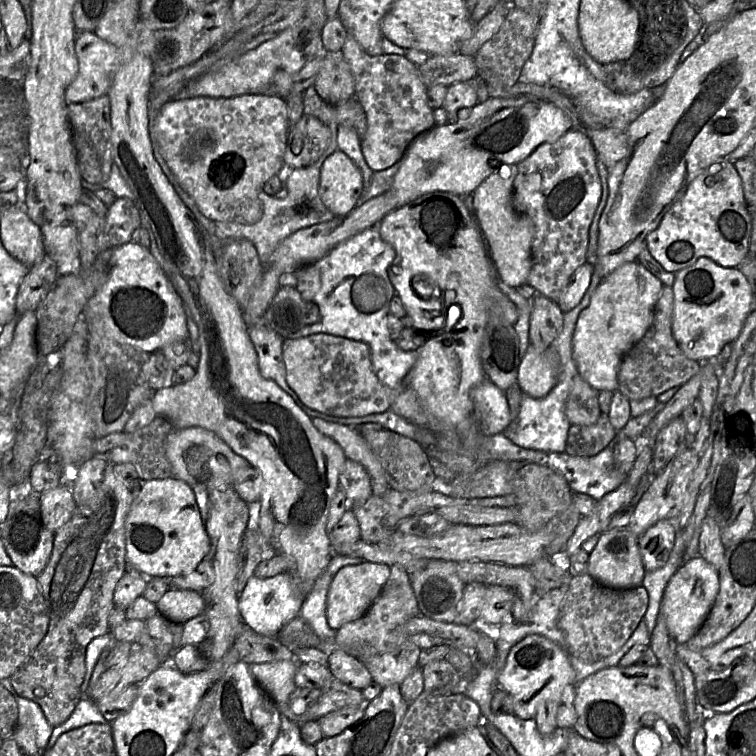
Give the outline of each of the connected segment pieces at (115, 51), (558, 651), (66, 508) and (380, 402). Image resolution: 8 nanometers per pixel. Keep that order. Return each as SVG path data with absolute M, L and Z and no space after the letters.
M80 32L75 41L78 72L65 91L65 101L69 105L86 102L102 95L108 95L112 79L121 65L119 49L96 35L95 32Z
M535 634L526 636L511 648L505 666L497 676L497 684L512 698L512 715L522 720L534 718L538 706L545 700L562 704L565 689L575 683L576 674L567 648Z
M62 483L40 494L40 504L42 520L54 533L71 518L76 509L68 483Z
M323 333L289 338L283 342L282 359L287 384L313 410L336 417L361 417L391 408L393 393L373 372L370 348L364 342Z

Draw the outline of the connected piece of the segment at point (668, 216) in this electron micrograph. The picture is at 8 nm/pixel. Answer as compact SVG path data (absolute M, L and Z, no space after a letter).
M725 159L712 163L688 186L685 194L665 214L660 225L646 237L651 255L670 273L693 265L698 258L707 257L724 268L737 268L750 253L752 215L747 206L740 176L735 165Z

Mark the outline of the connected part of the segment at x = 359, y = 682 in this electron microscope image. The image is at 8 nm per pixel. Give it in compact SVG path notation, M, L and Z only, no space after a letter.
M336 650L328 654L327 666L335 679L342 683L363 690L372 681L372 676L363 662L342 650Z

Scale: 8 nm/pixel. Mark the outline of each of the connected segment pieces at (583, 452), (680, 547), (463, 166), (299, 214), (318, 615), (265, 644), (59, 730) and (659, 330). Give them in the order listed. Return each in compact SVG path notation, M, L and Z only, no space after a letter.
M601 413L592 425L572 425L568 432L566 452L573 456L590 457L607 448L617 435L609 415Z
M677 530L674 545L667 562L656 570L646 572L643 579L642 586L648 594L648 606L642 621L646 624L650 639L657 622L665 587L674 573L684 563L684 550L685 542L683 532Z
M490 97L489 99L478 102L472 107L470 116L465 120L459 120L454 123L447 123L444 126L434 126L430 130L418 136L407 149L404 157L401 159L400 167L394 177L390 190L397 198L397 207L404 206L420 196L431 192L449 192L461 197L471 194L483 181L490 175L499 171L504 165L517 165L525 160L532 152L544 143L554 142L561 137L566 131L572 128L572 121L568 118L565 112L558 106L545 101L538 101L533 97Z
M327 123L327 125L331 130L329 143L313 164L286 172L286 177L282 179L283 187L276 195L268 195L263 190L259 192L262 216L256 223L218 222L207 218L198 211L191 211L195 218L213 239L228 240L245 237L252 240L262 264L267 262L271 253L285 238L303 228L331 220L335 215L324 206L318 192L321 167L325 159L338 149L337 125L335 123Z
M333 555L320 577L316 580L310 593L302 604L299 615L306 620L312 630L323 640L334 640L335 631L327 622L327 595L329 585L335 573L343 566L363 561L361 557Z
M207 480L206 489L209 511L205 528L211 540L208 558L214 568L214 581L200 591L205 601L208 629L204 641L199 645L209 664L220 660L231 648L237 650L240 661L248 664L291 660L299 662L290 648L276 637L259 634L245 625L238 608L236 577L238 573L239 551L242 536L250 518L248 503L236 493L229 480Z
M81 697L71 715L53 728L48 747L52 747L63 733L92 723L109 723L101 714L96 703L88 697Z
M663 285L650 328L620 362L617 375L618 391L629 400L658 397L672 388L680 388L700 371L701 363L686 357L673 336L673 306L673 290Z

